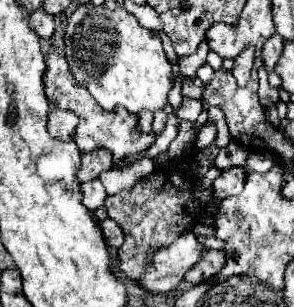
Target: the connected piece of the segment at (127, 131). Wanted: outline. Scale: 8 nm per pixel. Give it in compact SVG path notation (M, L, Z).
M53 49L49 51L49 57L47 57L45 93L47 93L47 101L49 101L51 109L69 109L75 115L79 115L81 121L79 121L77 131L75 131L75 143L79 145L81 151L91 151L91 149L97 149L97 147L105 147L113 153L113 161L117 163L127 155L133 155L137 151L145 151L155 141L155 133L145 135L145 133L137 131L137 117L133 113L125 113L125 119L123 119L115 111L101 109L99 103L91 97L91 93L87 93L85 87L75 83L75 79L71 77L71 71L67 67L65 55L55 53Z

